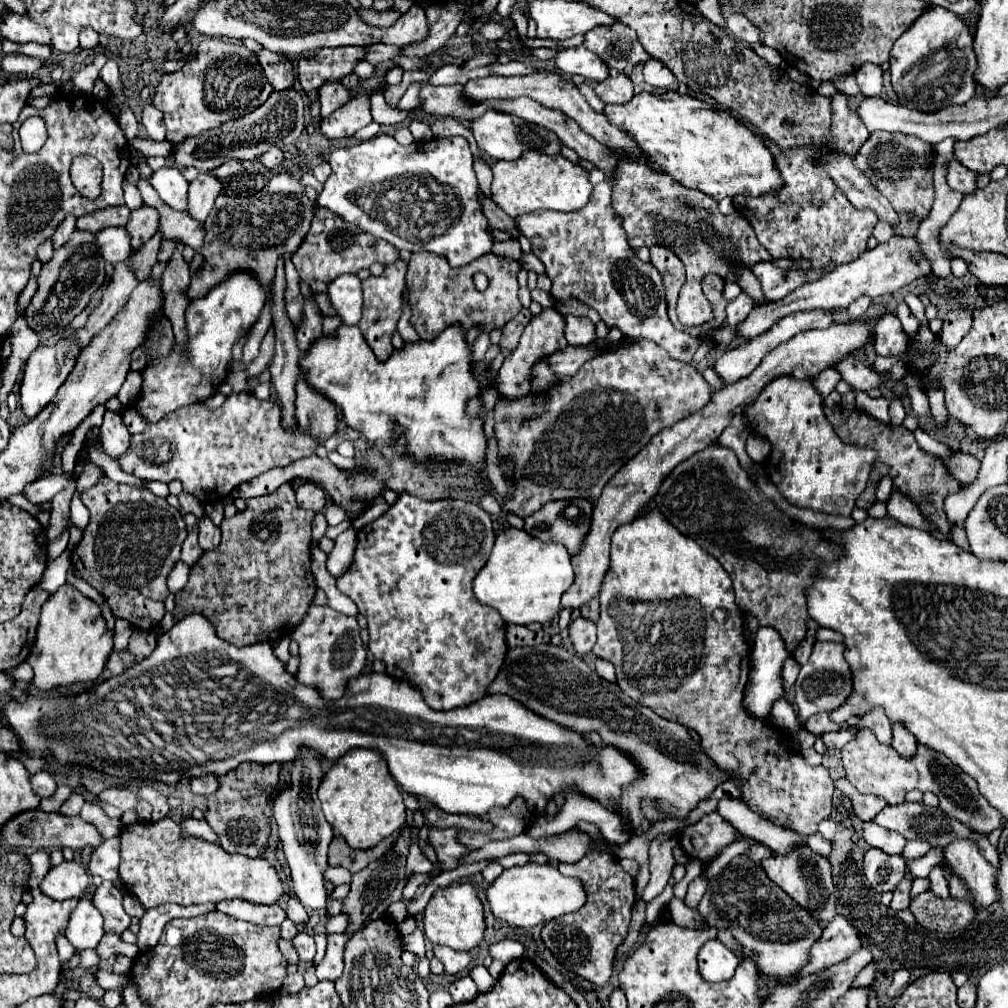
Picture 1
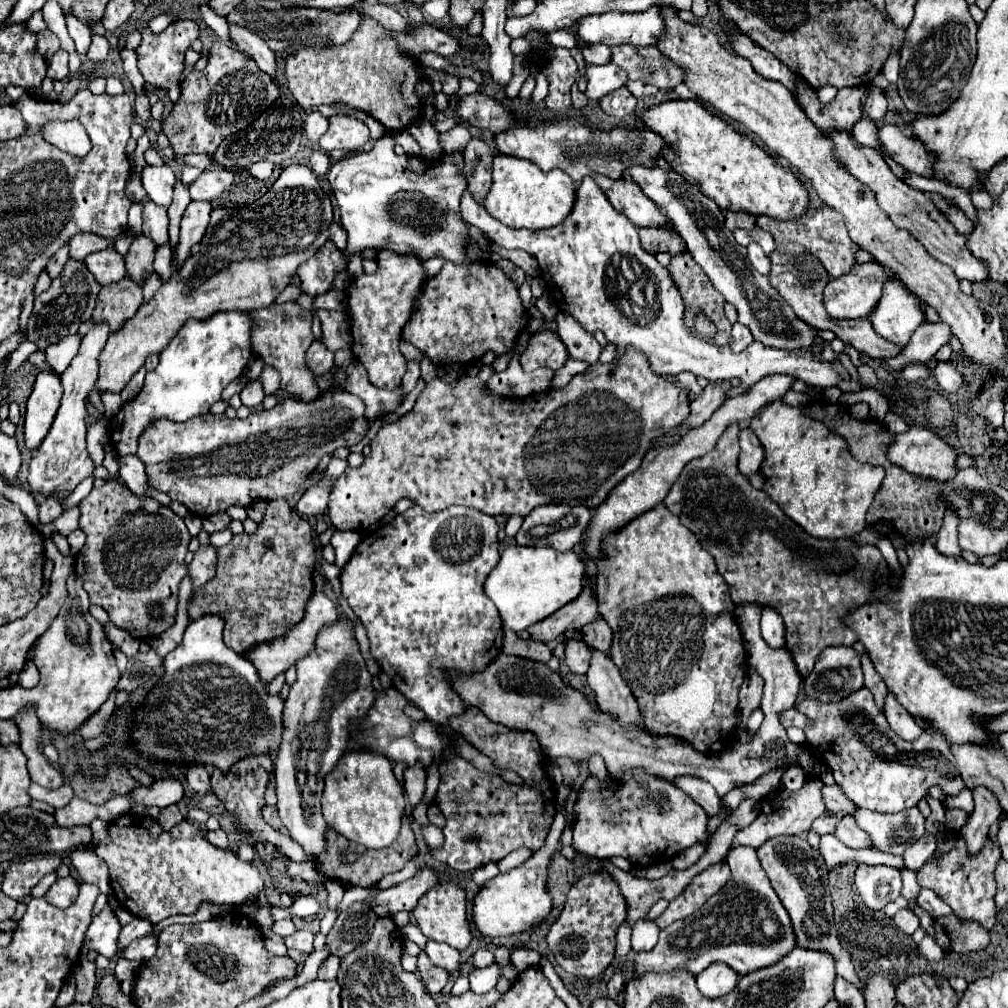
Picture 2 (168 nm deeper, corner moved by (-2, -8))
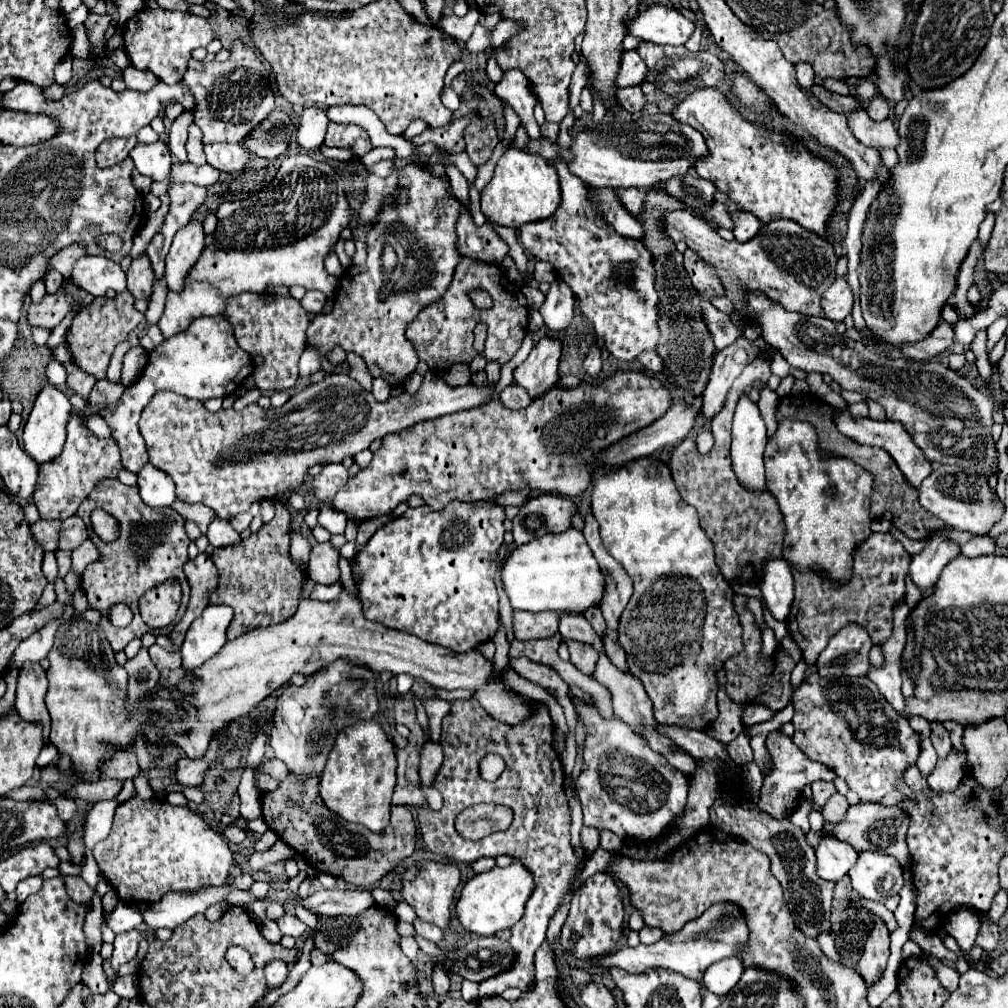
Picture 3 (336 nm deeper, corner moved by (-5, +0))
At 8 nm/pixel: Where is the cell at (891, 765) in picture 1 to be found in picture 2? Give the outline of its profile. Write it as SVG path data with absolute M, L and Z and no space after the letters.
M866 687L846 695L836 703L820 703L814 697L804 697L796 709L806 715L808 727L806 745L832 771L842 793L862 809L878 813L896 813L914 807L924 791L940 785L944 795L958 795L964 789L950 747L938 731L928 727L928 721L918 719L924 729L914 741L904 741L888 727L884 713L876 707L872 691Z

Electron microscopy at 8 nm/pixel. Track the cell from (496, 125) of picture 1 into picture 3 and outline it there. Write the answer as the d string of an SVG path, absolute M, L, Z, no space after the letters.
M645 115L637 121L623 123L601 123L593 127L583 127L575 133L571 147L561 147L551 143L547 137L529 139L529 153L537 153L549 163L563 159L569 171L583 179L591 187L639 187L657 185L673 175L683 175L699 157L707 155L705 139L691 125L675 121L671 115Z

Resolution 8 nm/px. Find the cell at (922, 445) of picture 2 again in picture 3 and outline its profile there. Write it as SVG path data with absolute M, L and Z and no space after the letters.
M843 411L841 415L837 415L835 423L837 423L837 429L843 435L855 439L859 445L869 445L869 447L881 447L881 449L885 449L895 459L895 463L903 471L905 479L913 487L919 487L921 481L931 473L931 461L923 455L923 451L919 451L919 447L915 447L915 441L911 439L911 433L903 425L899 425L895 421L875 421L875 419L869 419L869 417L865 417L865 419L851 417L849 411Z

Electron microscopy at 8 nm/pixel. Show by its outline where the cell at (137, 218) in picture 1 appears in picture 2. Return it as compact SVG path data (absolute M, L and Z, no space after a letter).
M138 235L126 255L126 277L138 285L144 285L144 281L154 273L154 251L152 241L146 235Z

